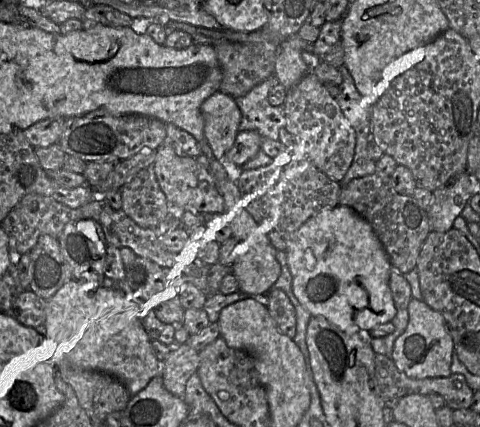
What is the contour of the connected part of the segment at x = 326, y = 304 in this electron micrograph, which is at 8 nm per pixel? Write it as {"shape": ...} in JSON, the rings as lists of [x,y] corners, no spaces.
{"shape":[[[338,203],[305,221],[286,248],[296,298],[312,316],[322,316],[347,334],[392,322],[396,308],[389,287],[391,263],[372,226]]]}

